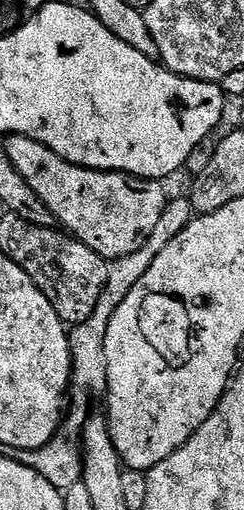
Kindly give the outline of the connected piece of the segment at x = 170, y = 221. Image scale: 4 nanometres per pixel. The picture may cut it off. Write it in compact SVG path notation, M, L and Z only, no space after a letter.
M185 196L172 197L164 212L148 234L129 251L122 253L121 258L110 265L109 279L106 280L105 289L101 292L101 297L91 313L86 315L81 324L70 329L71 340L71 388L69 391L67 411L63 425L51 441L41 448L39 456L40 470L48 478L54 480L60 489L68 490L71 486L82 479L83 474L83 452L82 434L83 426L92 411L91 402L95 392L106 383L108 376L108 360L105 357L105 332L108 331L109 320L113 313L121 306L122 300L129 294L133 286L141 280L141 276L148 271L149 265L161 254L161 250L166 248L173 239L178 236L191 222L194 212L191 208L190 200Z

